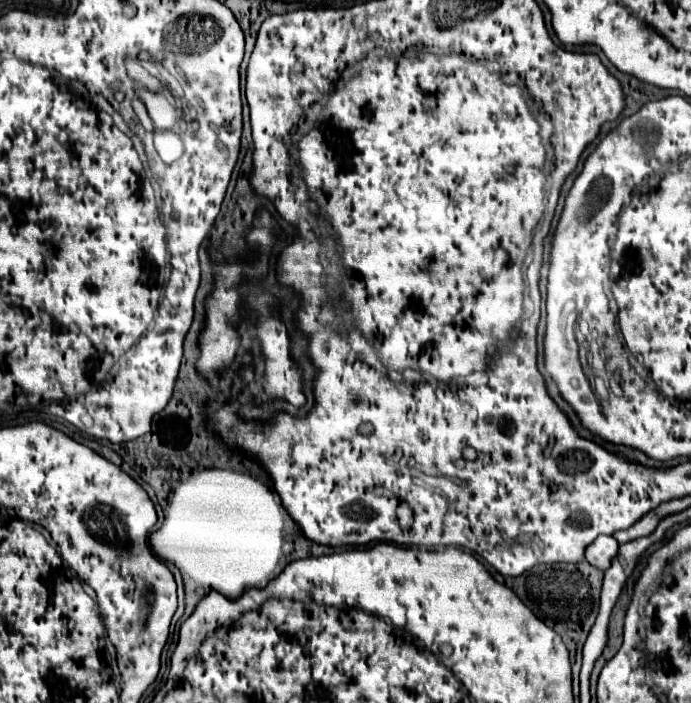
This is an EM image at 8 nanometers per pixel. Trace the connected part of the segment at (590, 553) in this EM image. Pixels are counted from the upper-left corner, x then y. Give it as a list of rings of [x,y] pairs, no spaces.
[[[604,535],[604,537],[594,539],[594,541],[586,547],[584,555],[586,555],[586,561],[588,561],[590,565],[594,565],[594,567],[600,569],[600,571],[606,571],[606,569],[610,567],[612,557],[616,555],[616,551],[618,551],[616,539]]]

